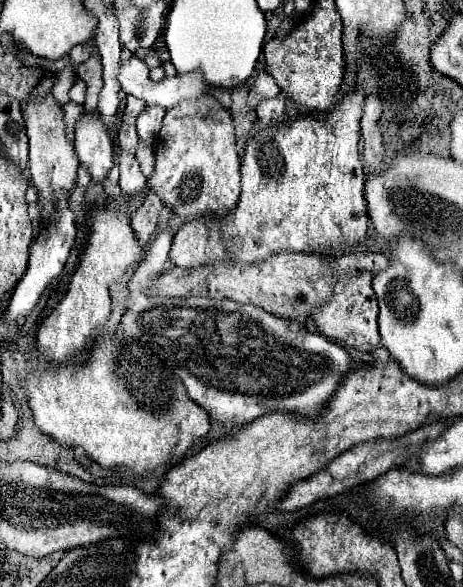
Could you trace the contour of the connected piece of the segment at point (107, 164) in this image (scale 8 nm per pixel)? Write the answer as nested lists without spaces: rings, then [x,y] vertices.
[[[84,113],[76,123],[74,149],[80,157],[80,165],[88,169],[94,183],[100,183],[108,177],[108,171],[114,165],[112,141],[98,113]]]

